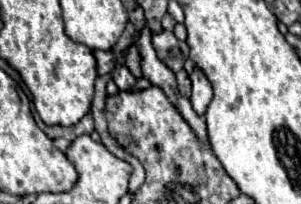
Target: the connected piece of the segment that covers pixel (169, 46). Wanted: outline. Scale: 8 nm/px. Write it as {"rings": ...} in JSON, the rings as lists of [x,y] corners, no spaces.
{"rings":[[[160,32],[152,36],[152,46],[158,54],[158,58],[172,70],[178,72],[184,68],[184,56],[180,52],[178,40],[174,36],[174,32]]]}

